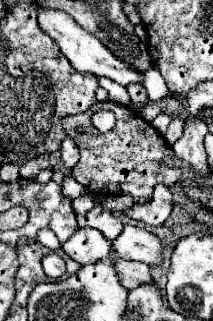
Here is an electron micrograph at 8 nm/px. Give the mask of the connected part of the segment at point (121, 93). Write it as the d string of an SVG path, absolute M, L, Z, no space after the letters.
M98 77L101 87L109 93L109 101L115 101L115 103L121 103L121 105L129 105L129 95L127 95L127 89L119 83L115 83L107 77Z

